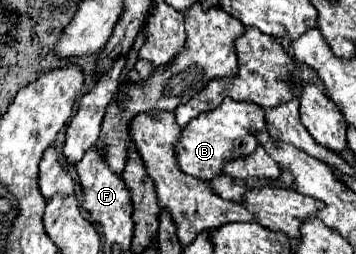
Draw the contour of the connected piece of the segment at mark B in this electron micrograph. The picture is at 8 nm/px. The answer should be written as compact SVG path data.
M223 99L217 109L201 113L181 131L179 143L175 147L181 171L201 179L215 179L223 173L223 163L251 155L251 151L259 147L255 131L267 131L263 107L255 107L255 103L237 103L233 99Z

